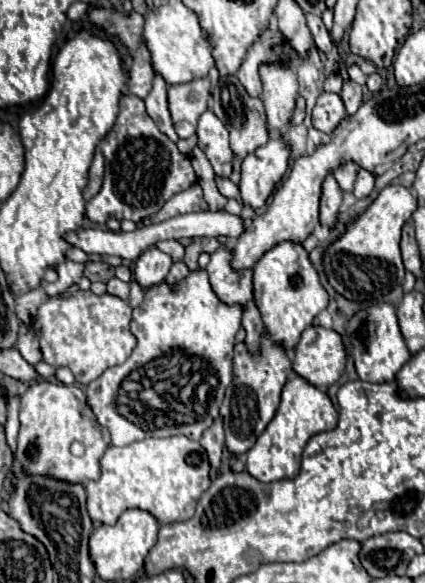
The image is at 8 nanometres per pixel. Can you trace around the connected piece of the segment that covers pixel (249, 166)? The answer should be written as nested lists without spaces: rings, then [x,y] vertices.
[[[282,138],[268,140],[266,146],[248,154],[242,160],[242,180],[240,196],[244,204],[252,208],[262,208],[268,196],[274,192],[276,184],[288,170],[290,146]]]

